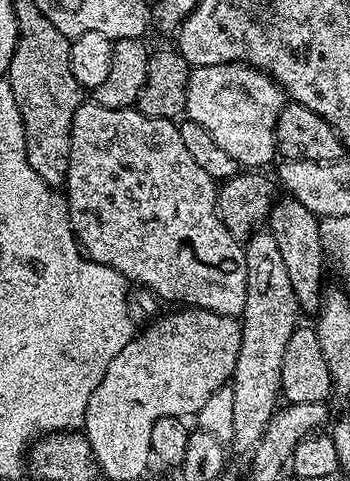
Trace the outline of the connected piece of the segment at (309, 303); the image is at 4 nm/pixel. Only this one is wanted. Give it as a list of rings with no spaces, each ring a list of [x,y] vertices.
[[[284,195],[273,204],[266,225],[274,235],[274,243],[278,243],[278,252],[286,262],[286,271],[290,275],[290,287],[294,287],[294,295],[298,299],[301,310],[305,314],[315,314],[326,292],[326,284],[324,285],[326,246],[320,235],[320,221],[316,214],[306,211],[302,203]]]

